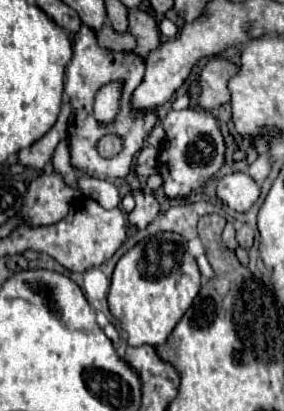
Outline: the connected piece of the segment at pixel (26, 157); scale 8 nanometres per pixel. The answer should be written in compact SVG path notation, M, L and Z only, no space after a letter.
M64 104L62 110L60 110L60 116L56 120L56 124L46 132L46 136L42 136L30 148L24 148L22 152L18 152L20 164L28 166L28 168L42 170L52 160L52 154L54 154L58 142L66 138L68 118L70 118L70 104Z

